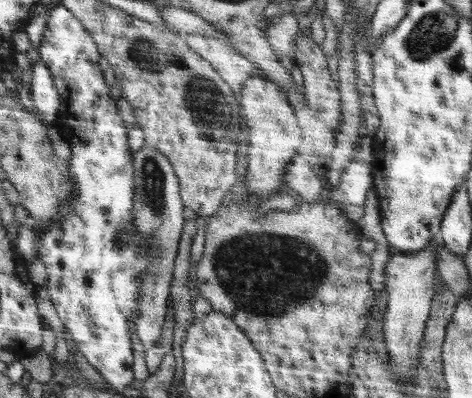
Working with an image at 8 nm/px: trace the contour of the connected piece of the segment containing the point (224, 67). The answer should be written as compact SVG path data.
M193 33L186 34L184 39L193 51L196 51L205 61L212 63L212 66L221 73L224 81L238 93L251 75L266 78L264 72L254 62L215 38Z

